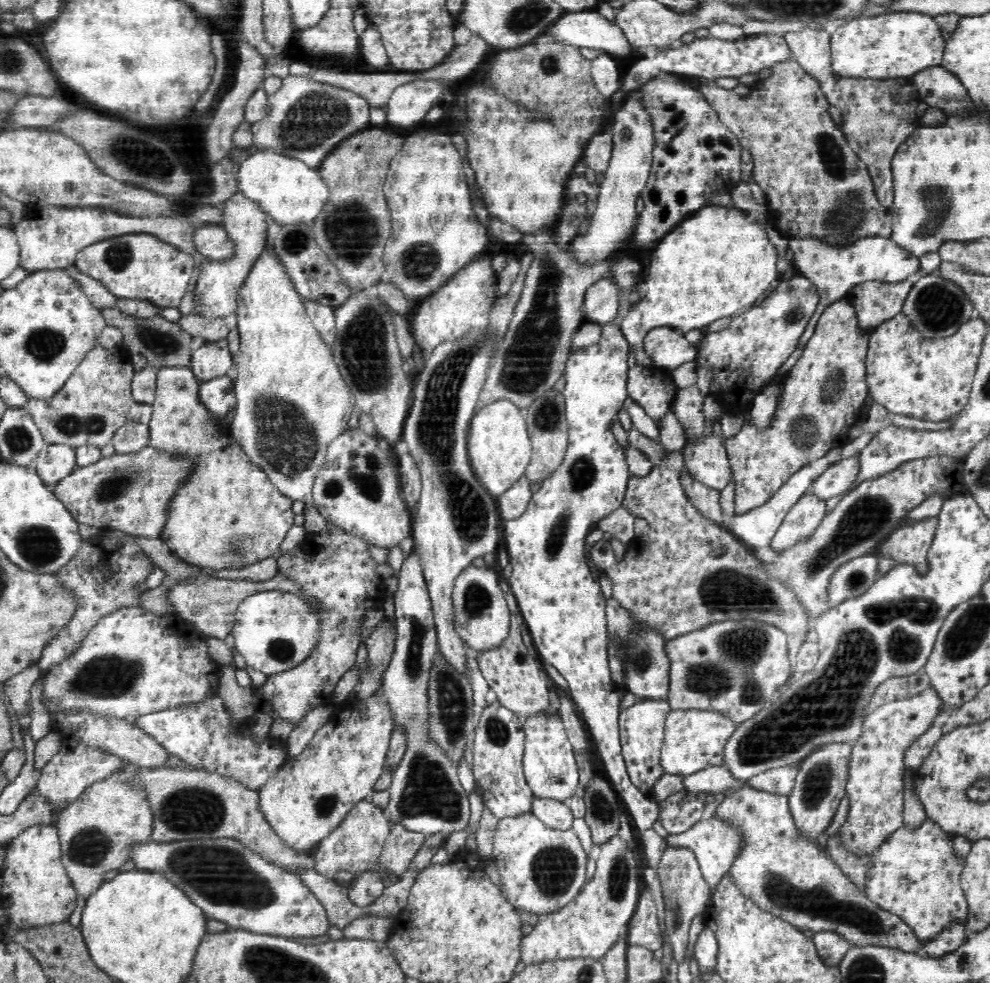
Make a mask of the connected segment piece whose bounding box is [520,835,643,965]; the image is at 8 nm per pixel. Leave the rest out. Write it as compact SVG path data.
M614 835L597 848L599 857L589 885L582 888L574 902L556 913L548 913L546 920L538 922L534 930L520 940L520 962L533 965L555 959L602 958L610 948L627 937L630 921L640 900L640 882L643 874L636 870L640 858L636 858Z

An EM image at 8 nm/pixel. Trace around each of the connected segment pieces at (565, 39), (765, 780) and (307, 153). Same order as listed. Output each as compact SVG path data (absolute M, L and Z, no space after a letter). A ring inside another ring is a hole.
M597 10L566 12L558 19L547 31L552 41L594 48L613 56L637 56L622 30L616 24L608 22Z
M799 765L777 766L746 781L750 787L767 793L789 795L795 785Z
M292 74L283 80L277 92L270 94L266 116L251 123L253 144L257 150L278 151L314 169L344 139L366 128L371 128L370 106L356 92Z

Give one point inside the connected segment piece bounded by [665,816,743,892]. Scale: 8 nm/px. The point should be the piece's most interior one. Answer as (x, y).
(715, 844)

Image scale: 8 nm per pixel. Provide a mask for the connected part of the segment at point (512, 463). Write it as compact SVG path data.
M506 399L478 408L469 430L469 456L474 475L491 495L504 494L525 476L533 454L533 444L520 407Z

